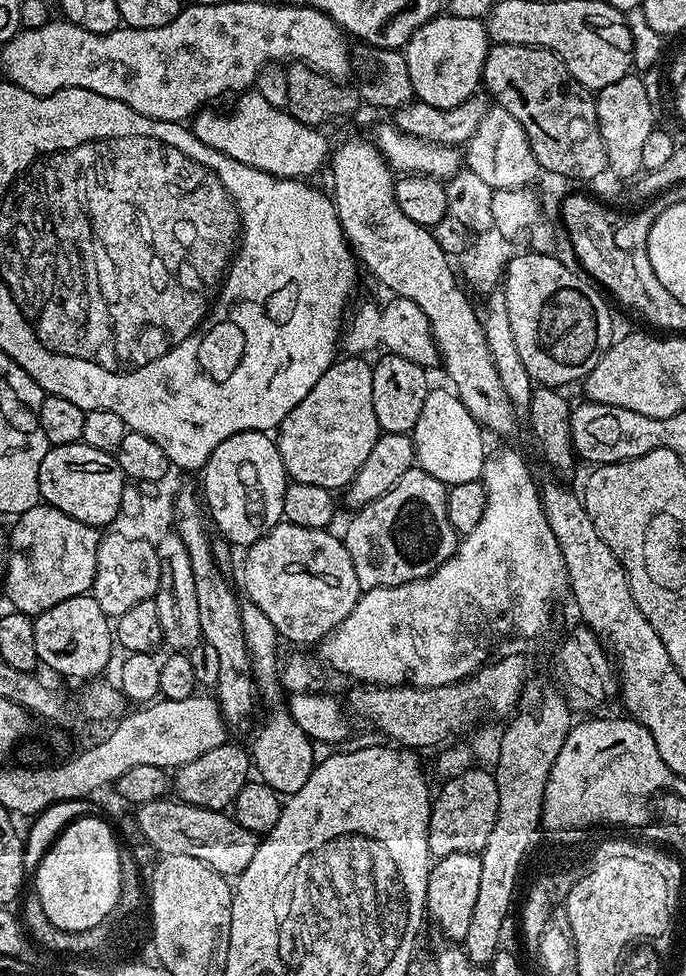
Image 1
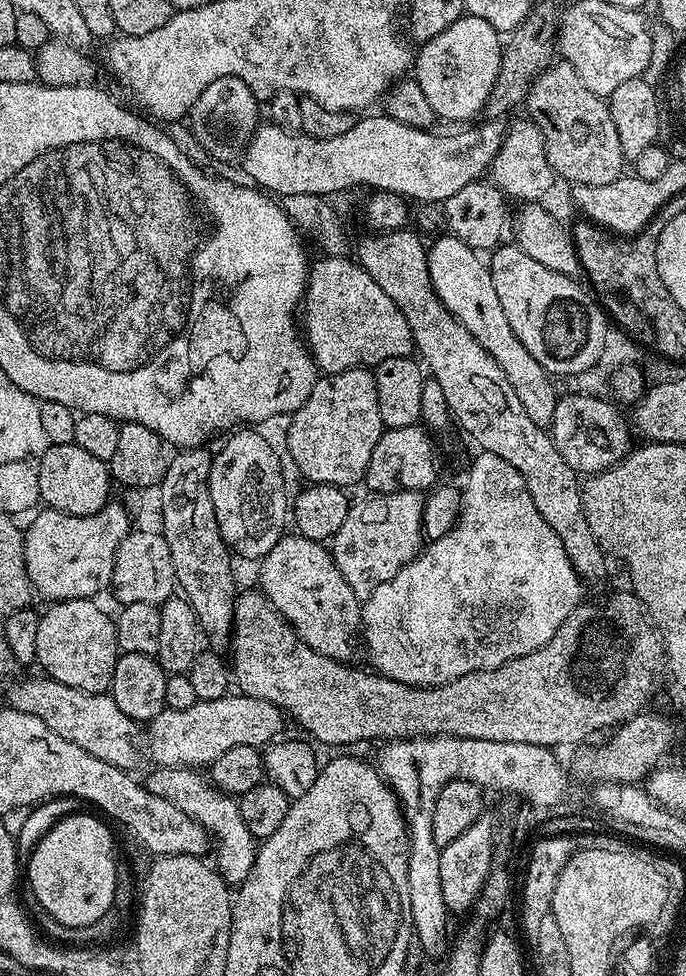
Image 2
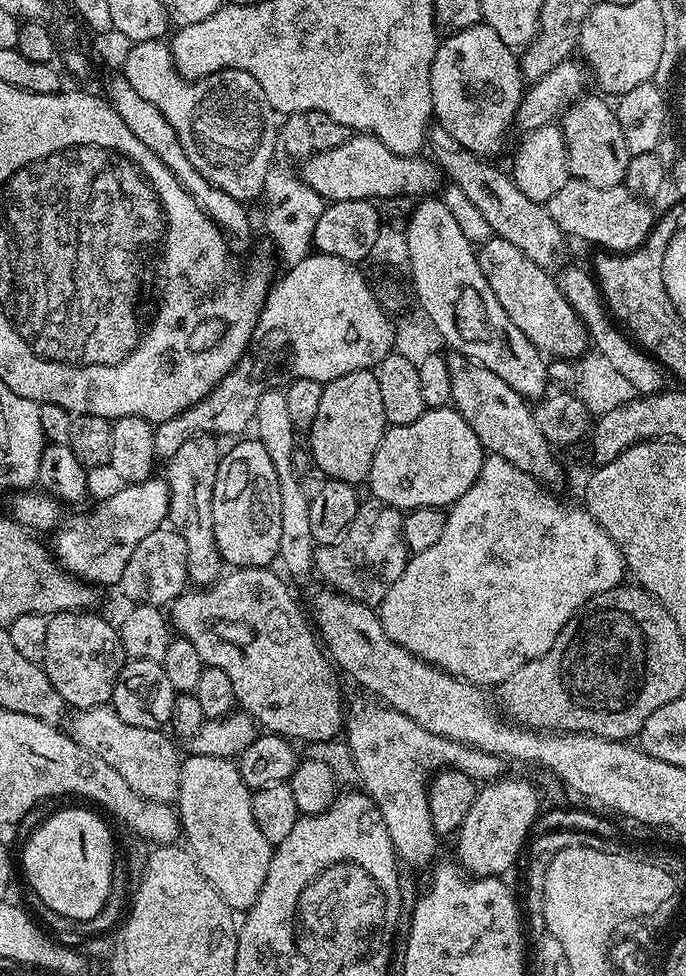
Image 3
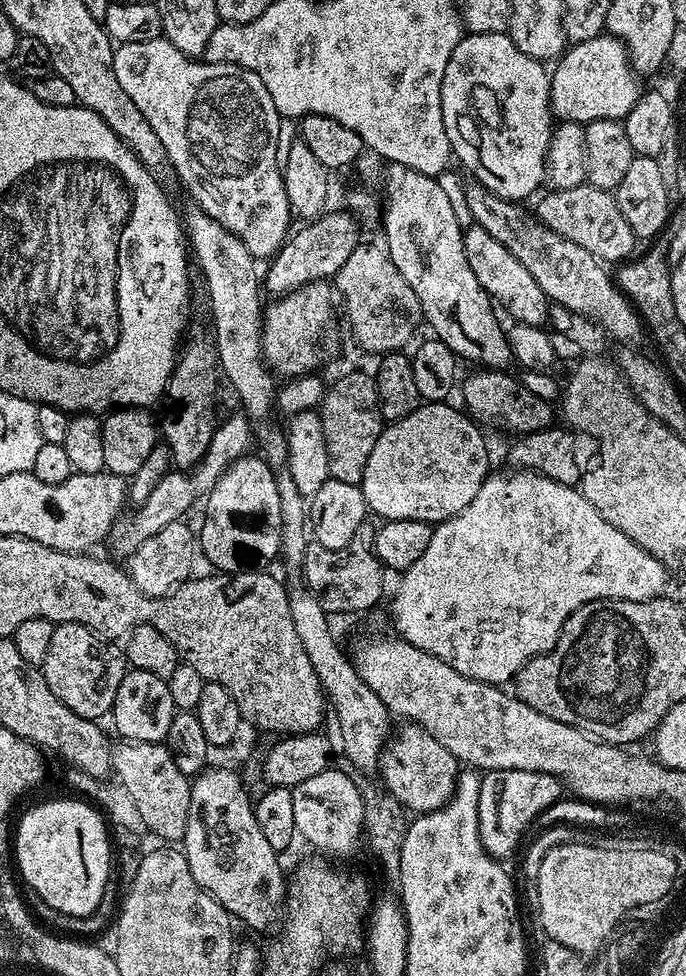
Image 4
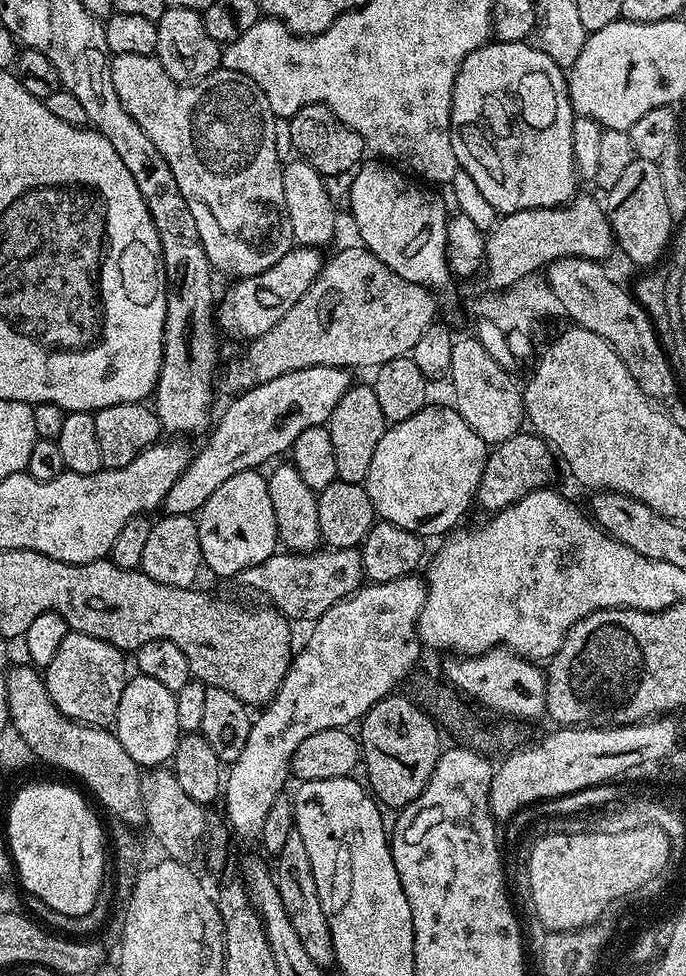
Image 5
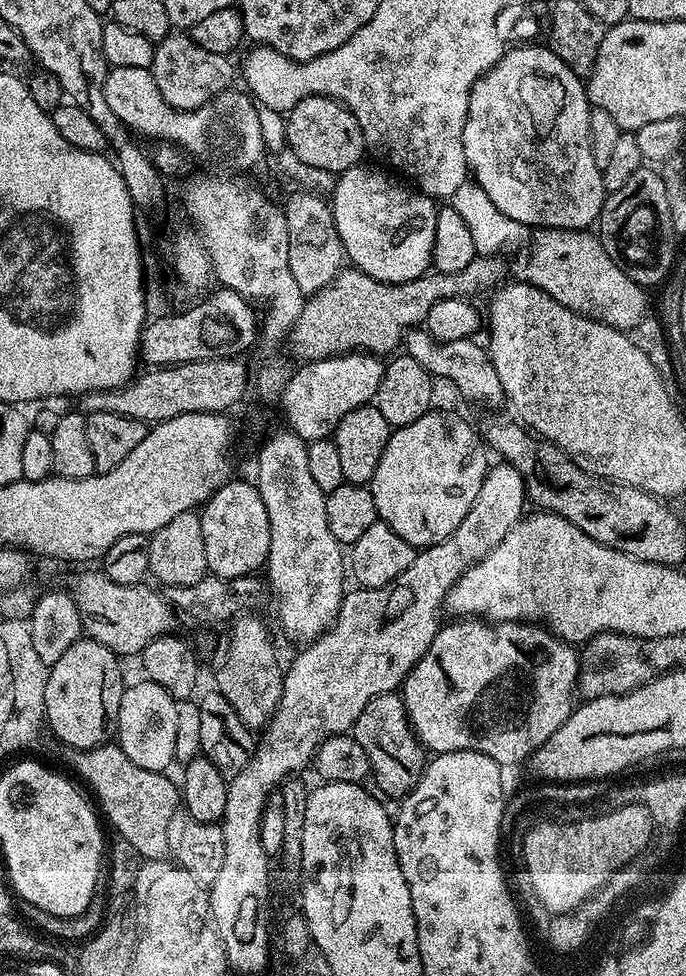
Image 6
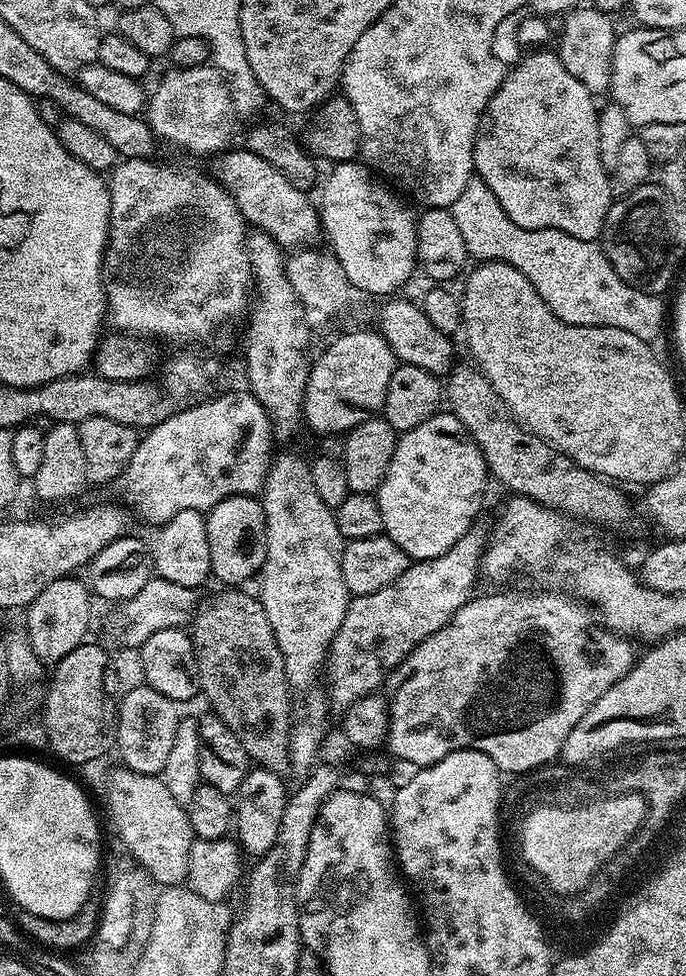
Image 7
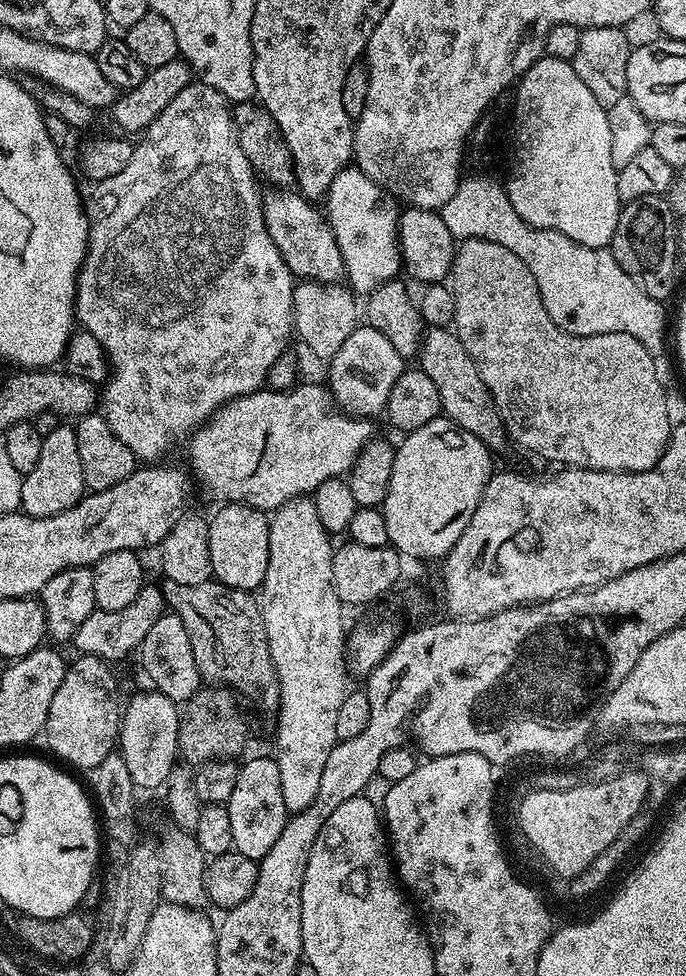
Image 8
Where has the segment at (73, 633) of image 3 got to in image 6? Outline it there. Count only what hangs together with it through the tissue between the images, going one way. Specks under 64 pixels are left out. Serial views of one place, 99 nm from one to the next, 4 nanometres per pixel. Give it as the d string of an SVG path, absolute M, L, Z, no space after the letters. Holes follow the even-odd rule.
M81 638L49 667L44 719L49 728L71 750L100 748L116 736L118 706L126 687L116 653L97 640Z

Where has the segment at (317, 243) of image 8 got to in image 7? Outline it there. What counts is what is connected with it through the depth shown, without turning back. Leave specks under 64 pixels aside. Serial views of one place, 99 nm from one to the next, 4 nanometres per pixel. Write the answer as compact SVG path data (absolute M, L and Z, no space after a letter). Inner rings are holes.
M247 150L232 151L225 151L217 159L221 160L216 164L214 176L234 198L245 221L253 229L265 232L281 249L295 250L315 245L316 235L320 236L322 229L321 216L313 197L298 190L298 186L291 184L278 169L270 166L270 162L258 158L258 154Z

